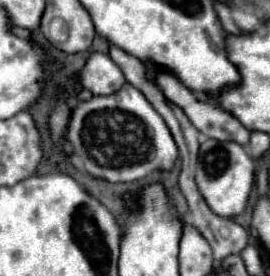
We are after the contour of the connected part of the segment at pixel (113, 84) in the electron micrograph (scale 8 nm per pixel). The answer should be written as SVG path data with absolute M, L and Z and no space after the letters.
M91 53L91 57L79 73L79 81L93 95L109 95L125 85L125 75L109 55Z

